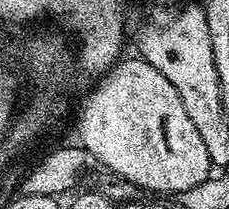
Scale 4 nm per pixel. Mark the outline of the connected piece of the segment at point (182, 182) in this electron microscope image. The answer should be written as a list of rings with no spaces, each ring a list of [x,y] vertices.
[[[139,57],[121,58],[108,74],[87,92],[84,108],[80,111],[80,139],[85,151],[93,160],[101,163],[104,171],[113,171],[118,177],[140,187],[141,192],[194,189],[202,181],[210,178],[213,170],[210,153],[206,153],[206,141],[194,129],[194,121],[186,114],[178,89]]]

